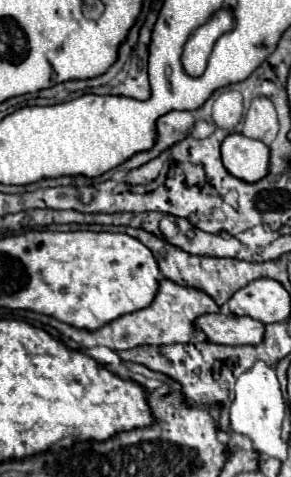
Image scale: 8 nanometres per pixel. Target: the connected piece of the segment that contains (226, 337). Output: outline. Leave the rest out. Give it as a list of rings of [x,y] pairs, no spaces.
[[[204,314],[196,320],[196,326],[208,336],[210,342],[228,344],[228,346],[244,346],[244,344],[260,344],[264,340],[264,324],[250,316],[234,316],[234,314]]]

